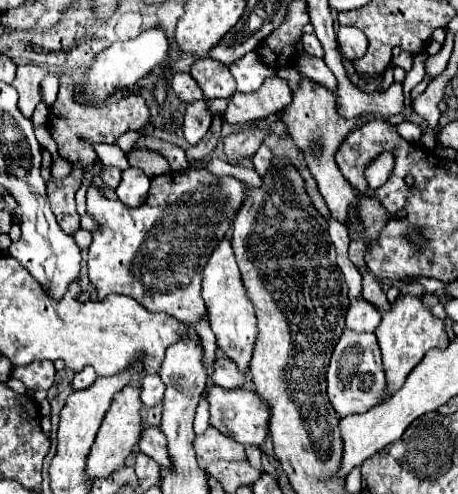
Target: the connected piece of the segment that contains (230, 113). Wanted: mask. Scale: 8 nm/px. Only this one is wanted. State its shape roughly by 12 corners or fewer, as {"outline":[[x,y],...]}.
{"outline":[[272,76],[250,94],[236,92],[230,124],[278,114],[292,102],[286,80]]}

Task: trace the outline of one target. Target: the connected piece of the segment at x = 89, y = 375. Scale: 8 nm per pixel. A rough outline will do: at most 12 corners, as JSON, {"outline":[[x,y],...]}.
{"outline":[[88,366],[74,376],[72,388],[84,390],[96,380],[96,372]]}

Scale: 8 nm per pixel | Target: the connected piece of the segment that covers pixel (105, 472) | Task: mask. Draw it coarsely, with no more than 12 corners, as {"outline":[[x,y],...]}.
{"outline":[[138,386],[112,400],[86,460],[88,478],[118,470],[140,438]]}

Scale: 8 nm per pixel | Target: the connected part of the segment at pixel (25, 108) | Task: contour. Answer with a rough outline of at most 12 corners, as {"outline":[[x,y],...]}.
{"outline":[[20,64],[12,86],[18,110],[30,118],[40,102],[38,86],[44,66]]}

